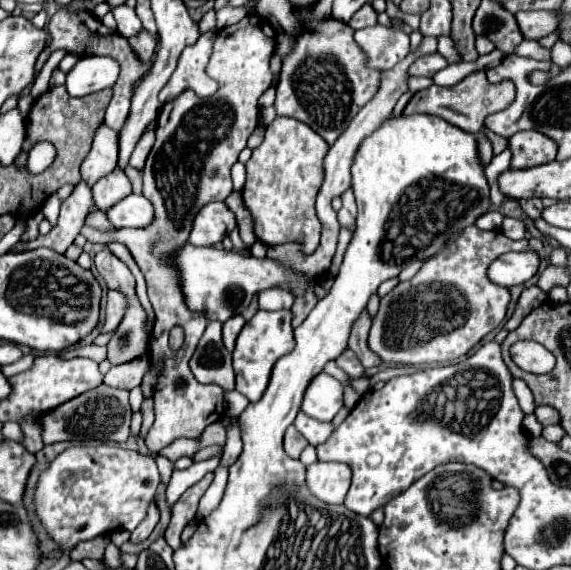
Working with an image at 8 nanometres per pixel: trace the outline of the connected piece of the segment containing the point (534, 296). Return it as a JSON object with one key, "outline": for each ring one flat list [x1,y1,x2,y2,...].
{"outline":[[536,285,524,289,522,295,520,295,520,301,518,301,518,305,516,305,516,311,514,311,512,319,506,323,506,329,508,329,508,331,514,331,514,329,520,325,520,321,522,321,532,309,536,309,538,305,542,305,546,299,548,299,548,297,544,295,544,291,538,289]]}

